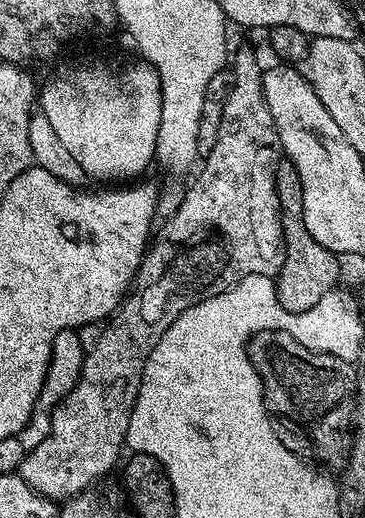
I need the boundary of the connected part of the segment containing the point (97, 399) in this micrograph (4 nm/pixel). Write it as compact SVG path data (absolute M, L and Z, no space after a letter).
M246 47L240 48L235 55L233 52L232 67L233 63L234 75L232 74L232 78L230 79L230 91L226 94L224 117L220 117L220 133L216 137L216 145L212 145L212 153L208 153L204 156L204 162L201 164L201 167L203 166L202 172L195 177L194 184L187 189L186 195L184 191L184 194L179 198L178 207L165 220L166 224L164 224L159 231L157 228L152 242L147 246L145 255L142 256L142 264L138 267L138 272L134 275L134 282L128 294L123 298L122 306L118 308L115 314L110 316L108 322L103 326L102 332L100 333L100 341L96 341L96 345L92 345L85 352L78 384L72 389L72 393L68 393L68 397L64 397L64 401L60 401L60 405L56 405L56 409L50 418L48 437L44 437L44 441L40 441L40 445L36 445L36 449L25 452L22 456L22 462L20 464L22 480L24 480L33 491L43 495L45 499L51 501L65 501L71 499L81 491L91 490L91 488L97 484L94 482L96 482L101 475L106 475L113 469L114 462L118 459L118 454L124 451L126 434L128 433L128 425L130 424L130 414L132 413L134 402L138 396L140 381L144 373L144 365L148 361L152 349L156 349L160 337L164 337L164 333L170 328L172 321L176 321L176 317L180 317L182 311L188 310L192 305L196 305L208 297L216 297L220 293L224 293L228 288L235 287L241 279L249 275L277 276L278 270L284 265L282 214L278 208L276 185L274 184L274 170L280 158L280 148L278 146L278 131L274 128L274 118L268 113L268 105L264 101L264 89L262 88L262 73L264 67L263 64L258 64L257 61L250 56L250 51Z

